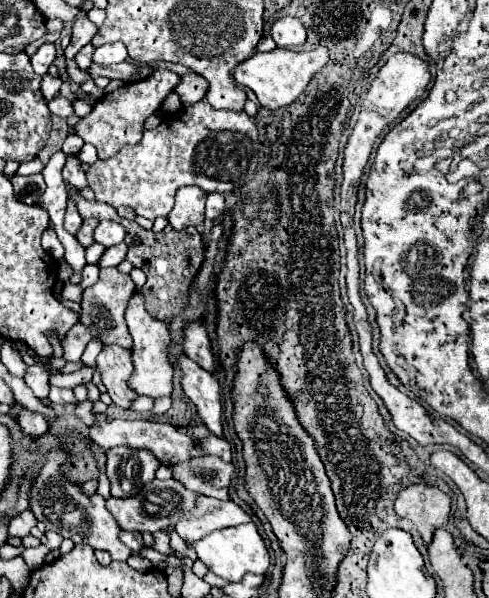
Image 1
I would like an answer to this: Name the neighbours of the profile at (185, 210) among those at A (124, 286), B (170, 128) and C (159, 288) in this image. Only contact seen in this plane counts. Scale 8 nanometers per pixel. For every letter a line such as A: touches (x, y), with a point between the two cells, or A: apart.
A: apart
B: touches (181, 187)
C: touches (180, 229)

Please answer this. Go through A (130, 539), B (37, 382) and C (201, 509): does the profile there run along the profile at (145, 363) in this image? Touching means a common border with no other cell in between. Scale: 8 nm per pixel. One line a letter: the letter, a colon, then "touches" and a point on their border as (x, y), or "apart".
A: apart
B: apart
C: apart

